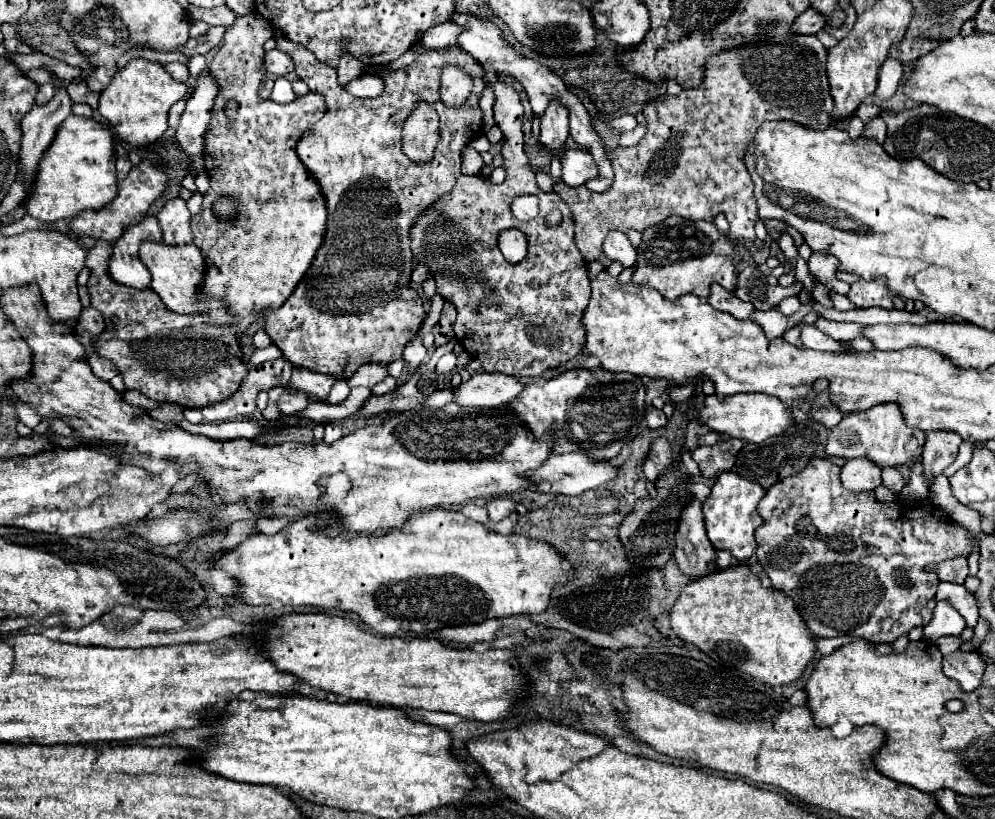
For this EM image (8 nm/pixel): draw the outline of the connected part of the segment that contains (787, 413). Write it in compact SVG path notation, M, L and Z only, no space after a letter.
M763 392L738 393L725 396L723 400L719 400L717 394L711 394L705 398L705 408L701 410L699 420L711 426L711 430L715 432L727 434L731 438L743 438L747 442L765 442L773 436L781 436L793 424L791 410L785 404L781 404L777 396Z

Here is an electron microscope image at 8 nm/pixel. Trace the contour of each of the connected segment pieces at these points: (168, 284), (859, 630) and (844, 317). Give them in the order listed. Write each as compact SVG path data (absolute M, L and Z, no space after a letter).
M143 242L139 248L139 258L147 266L151 274L151 288L159 294L163 304L177 314L205 314L215 322L223 322L227 318L225 304L219 300L195 300L197 288L203 280L205 260L195 244L187 246L171 246L163 242Z
M811 458L809 464L795 476L787 476L785 480L781 480L779 484L771 486L765 496L761 498L757 510L759 516L763 518L763 524L755 530L755 538L757 538L757 562L761 564L763 572L769 576L771 586L775 590L779 590L783 596L789 596L795 602L797 612L801 614L803 622L807 624L807 628L815 634L815 636L823 636L823 638L835 638L835 636L851 636L851 638L863 638L869 640L871 644L893 644L899 636L909 634L909 630L917 628L917 626L927 626L933 618L933 608L937 604L935 600L935 592L939 586L939 576L933 570L935 564L949 560L949 558L957 558L957 556L969 556L973 542L979 542L963 524L955 522L943 508L939 506L931 506L931 504L907 504L901 498L891 500L891 502L879 502L875 498L875 492L851 492L847 488L841 486L841 468L837 464L833 464L829 458Z
M819 304L813 306L815 312L819 312L823 318L827 320L839 320L839 322L859 322L859 324L901 324L901 322L909 322L909 324L925 324L931 322L929 318L921 316L919 312L907 312L907 310L883 310L883 308L855 308L849 312L839 312L835 308L823 308Z

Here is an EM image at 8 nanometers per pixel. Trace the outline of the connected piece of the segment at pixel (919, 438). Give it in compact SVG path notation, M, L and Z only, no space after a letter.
M885 402L885 404L873 406L865 412L847 414L831 430L831 436L829 436L829 442L825 448L827 448L827 456L843 456L843 458L865 456L865 458L873 460L875 464L879 464L881 468L885 468L885 466L899 466L905 462L919 460L923 442L925 442L925 432L905 424L899 404Z

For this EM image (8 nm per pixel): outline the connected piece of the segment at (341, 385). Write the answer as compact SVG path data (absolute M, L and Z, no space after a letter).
M337 380L337 382L333 384L333 390L331 390L329 396L327 396L327 402L329 402L329 404L339 404L339 402L343 402L343 400L347 398L347 394L349 394L347 382L345 382L345 380Z

